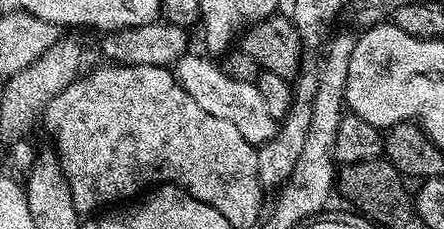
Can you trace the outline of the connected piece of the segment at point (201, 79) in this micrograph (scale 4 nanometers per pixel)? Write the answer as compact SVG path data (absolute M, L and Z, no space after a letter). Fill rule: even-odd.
M185 54L174 64L175 78L179 80L181 86L193 97L193 101L197 101L197 105L201 105L201 109L205 109L205 113L213 113L213 117L221 117L229 121L229 125L237 125L245 141L256 145L269 142L275 136L277 121L269 114L269 109L261 98L259 86L252 80L250 83L247 79L234 79L233 76L226 75L215 64L218 62L200 55Z

